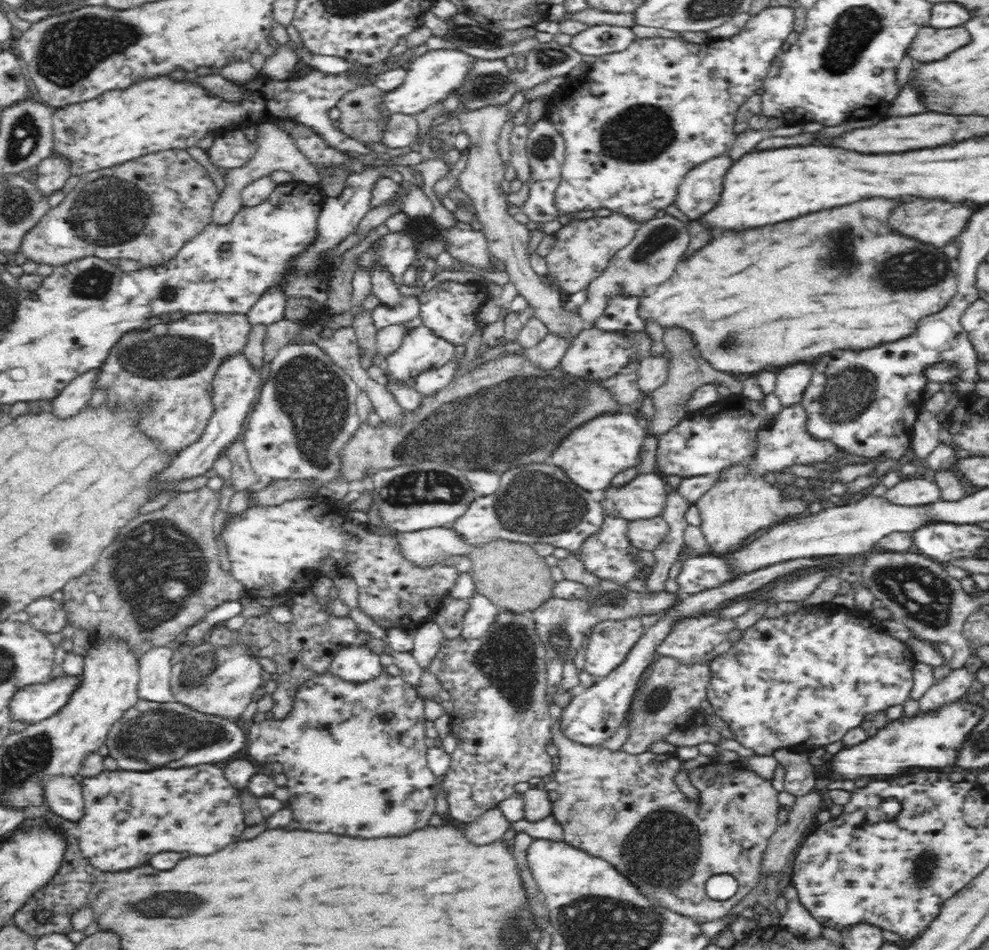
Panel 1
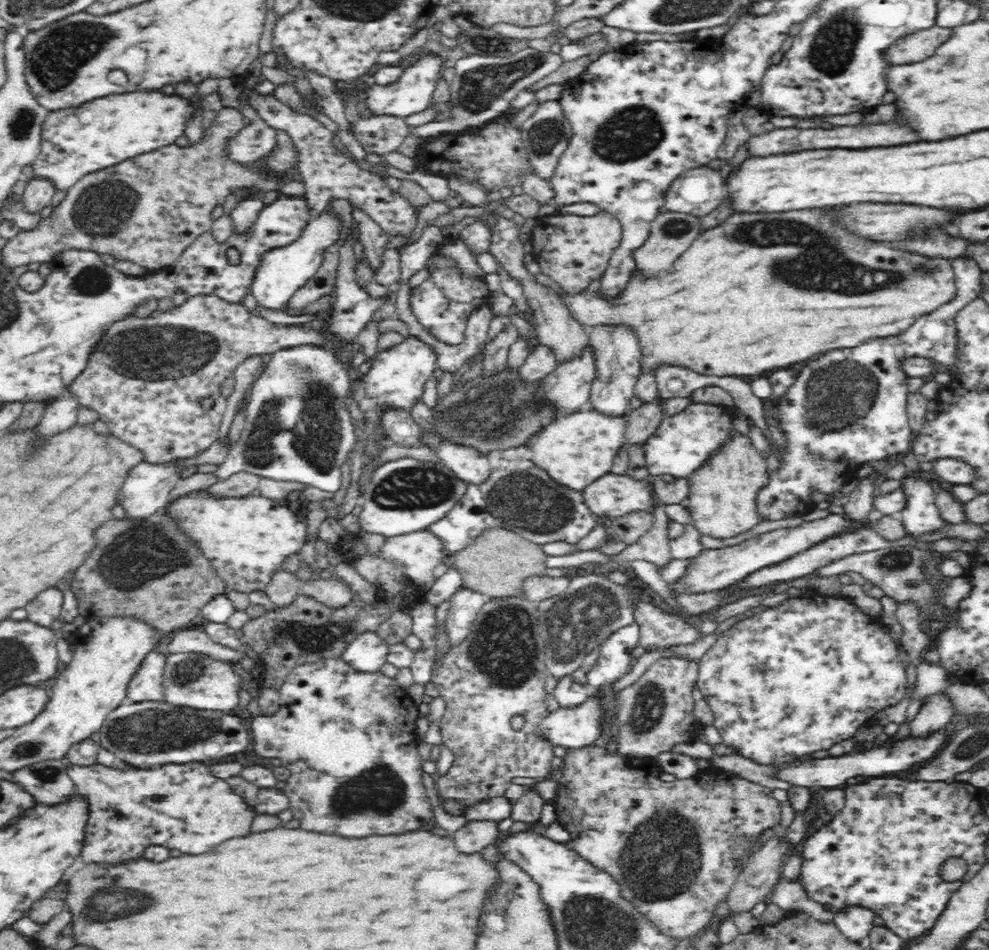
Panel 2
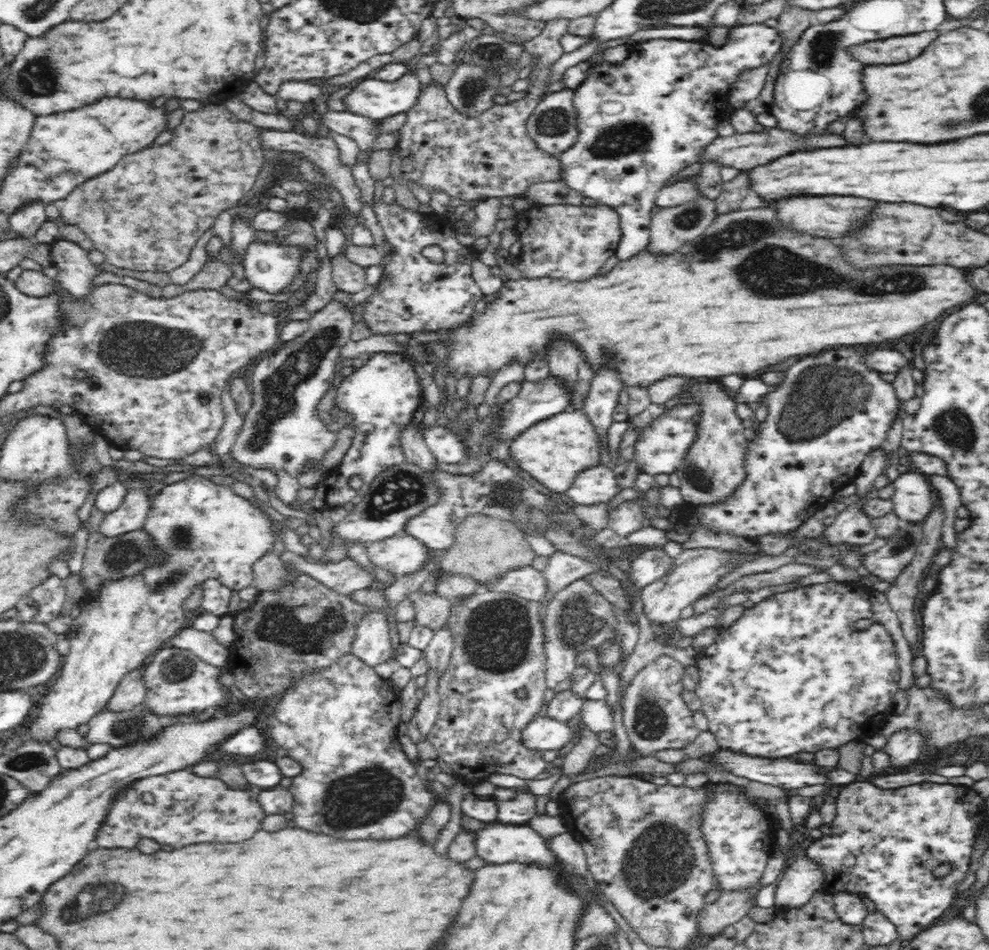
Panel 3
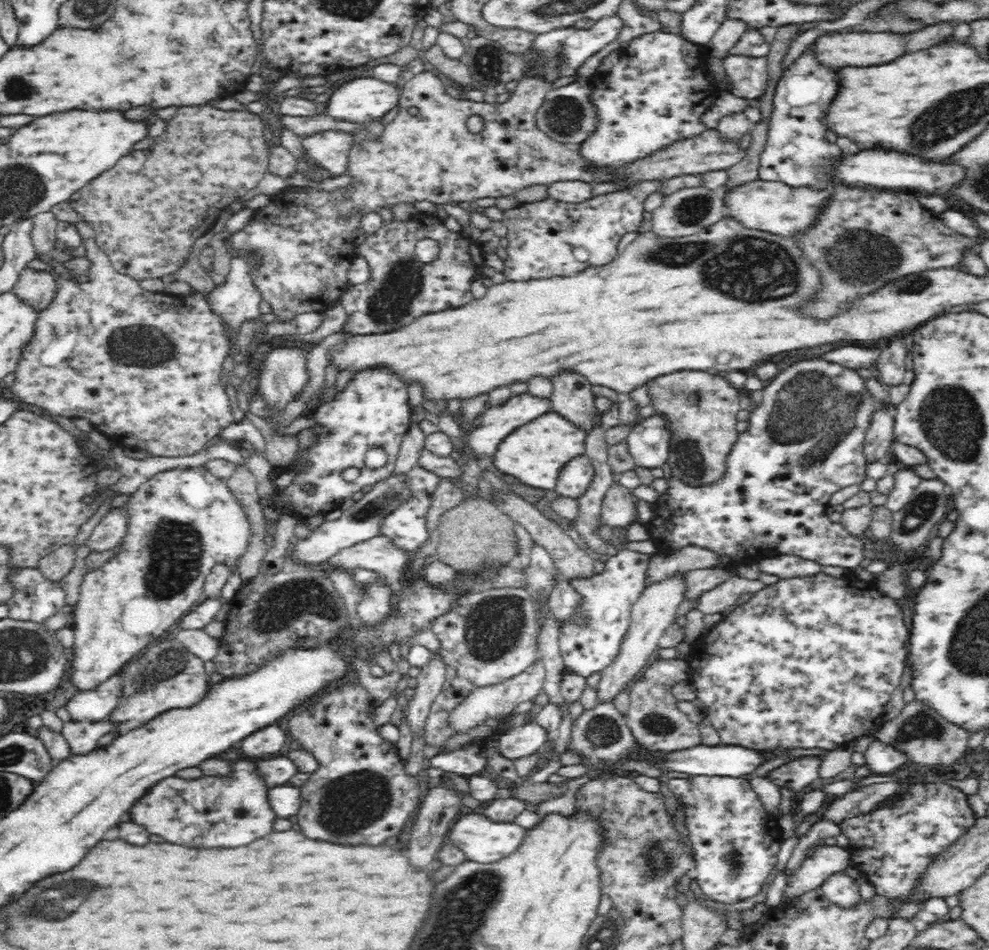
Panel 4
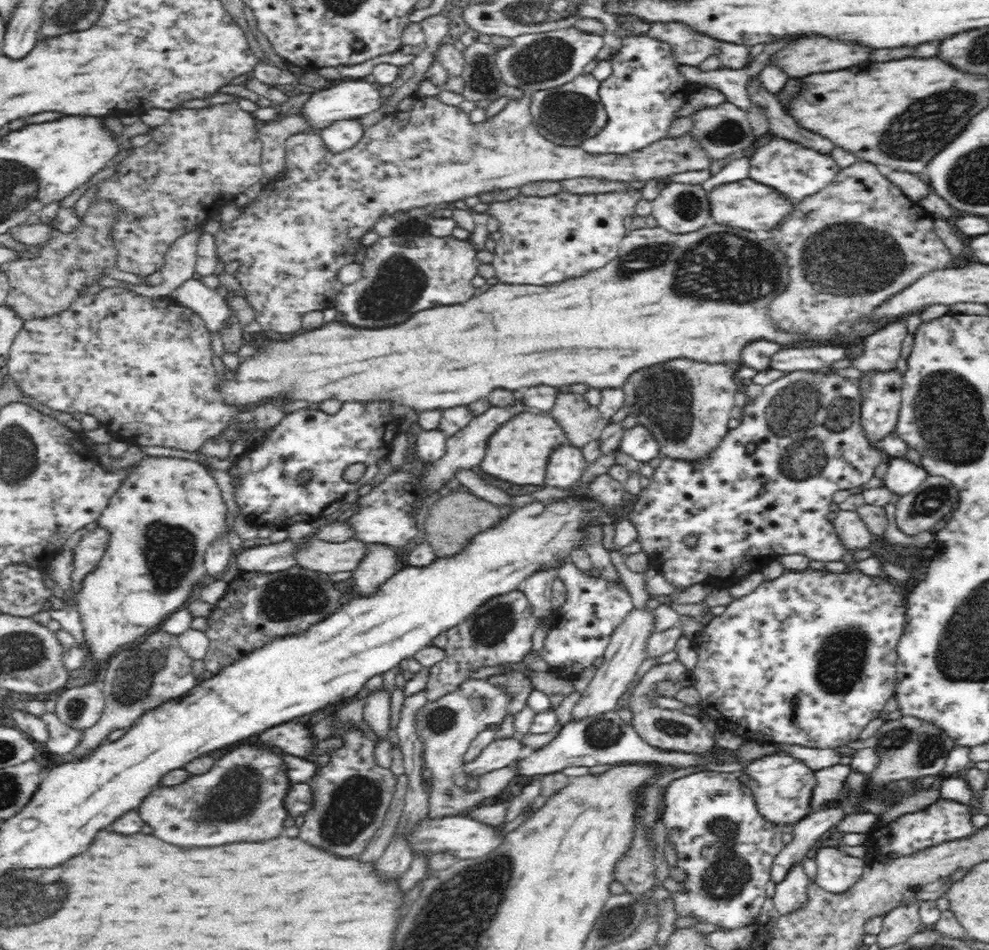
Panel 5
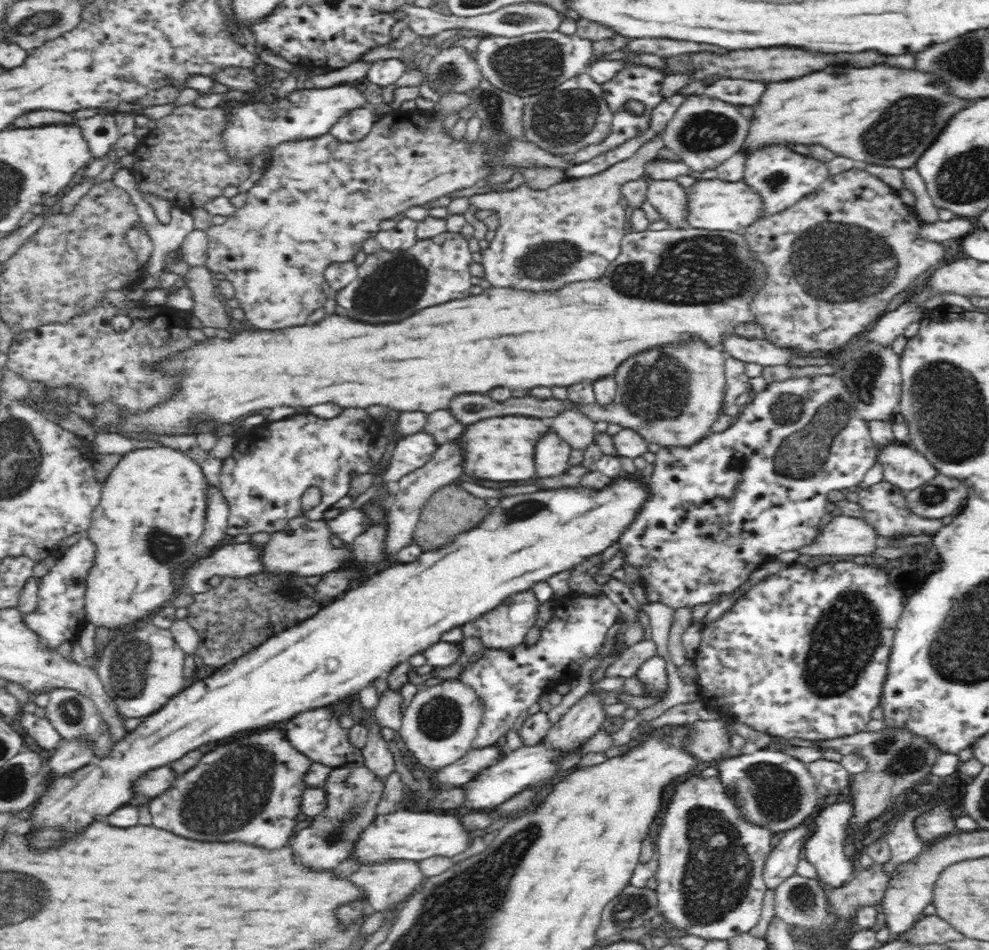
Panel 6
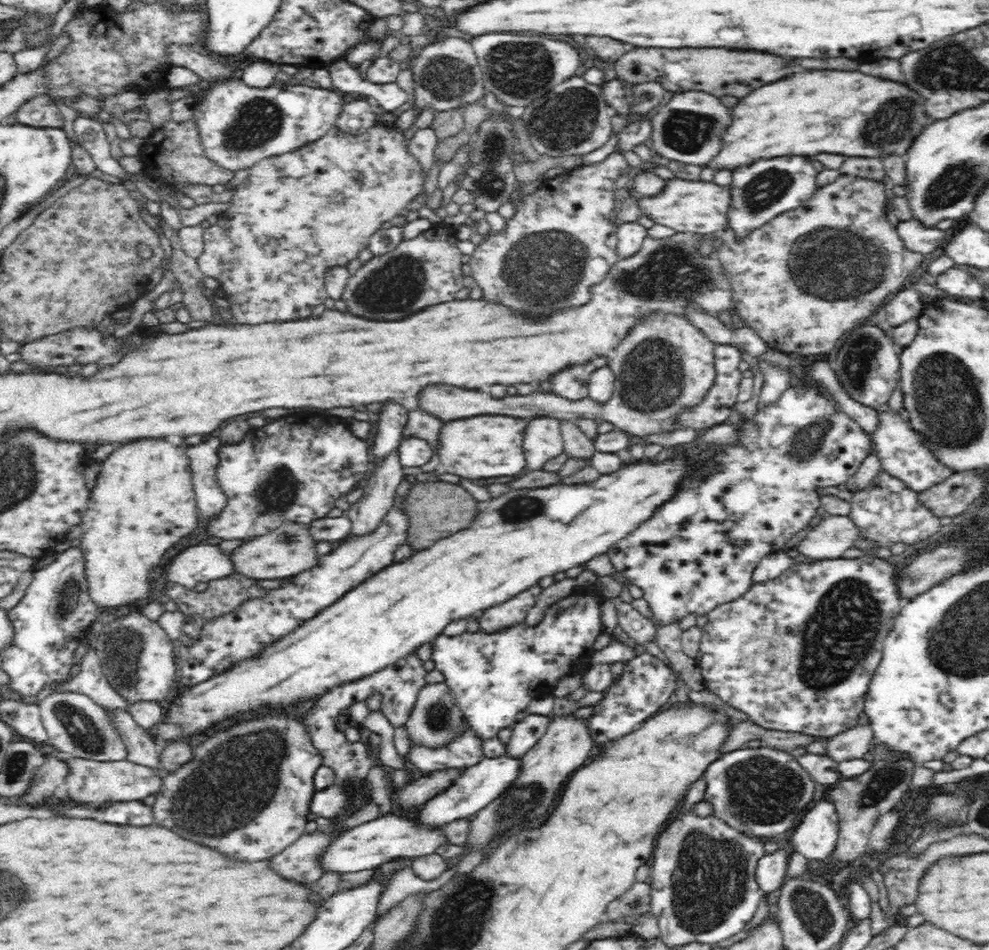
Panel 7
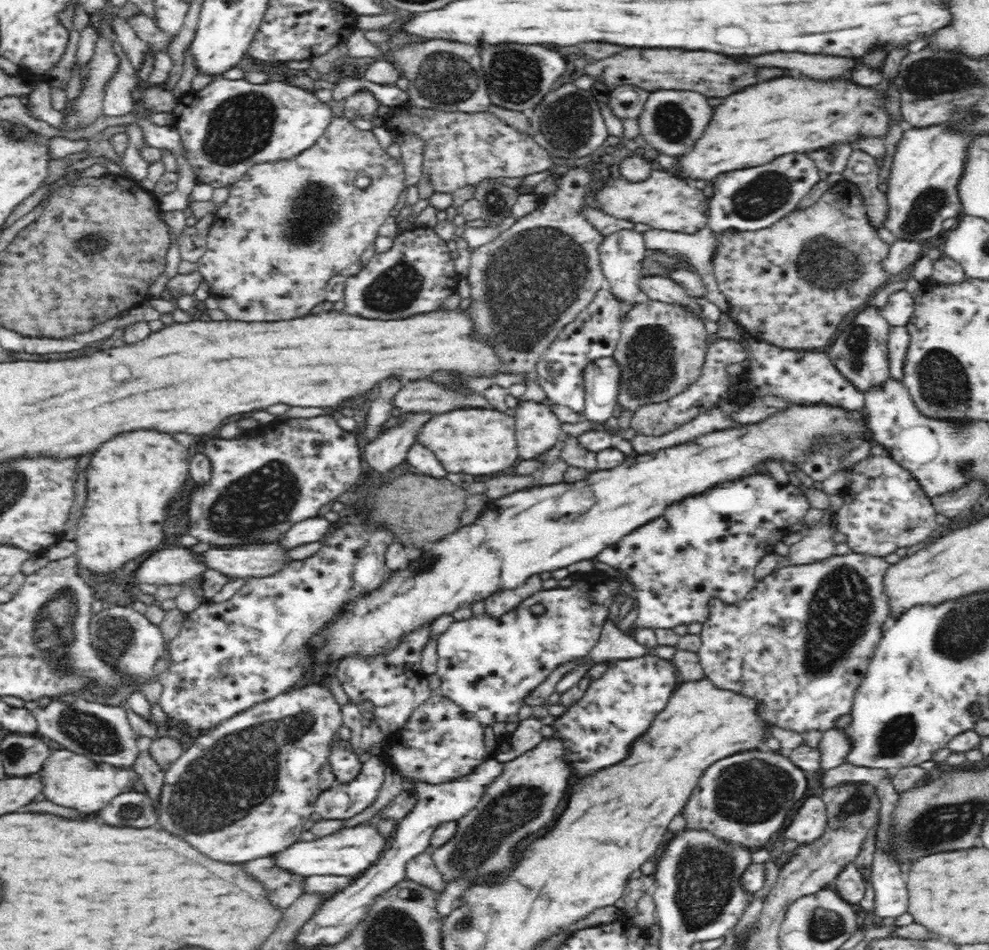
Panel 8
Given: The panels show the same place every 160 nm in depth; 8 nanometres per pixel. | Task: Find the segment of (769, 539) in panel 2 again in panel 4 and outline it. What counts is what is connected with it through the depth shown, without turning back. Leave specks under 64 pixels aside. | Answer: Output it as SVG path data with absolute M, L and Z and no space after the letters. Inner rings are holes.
M678 572L678 574L670 576L670 578L653 582L644 589L644 592L642 592L632 608L632 622L630 622L628 634L622 640L618 658L614 660L612 666L608 666L601 673L602 681L598 691L596 691L601 704L602 702L613 702L620 690L626 684L632 683L634 675L645 668L648 657L659 648L659 639L674 623L678 606L686 600L686 594L688 594L688 584L686 584L686 576L682 572Z

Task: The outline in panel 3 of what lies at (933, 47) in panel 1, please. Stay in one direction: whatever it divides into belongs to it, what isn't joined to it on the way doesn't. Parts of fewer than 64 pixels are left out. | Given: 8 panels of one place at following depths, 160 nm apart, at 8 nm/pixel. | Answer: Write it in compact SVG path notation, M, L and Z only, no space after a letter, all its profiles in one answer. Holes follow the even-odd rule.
M938 30L900 36L892 40L880 40L880 44L868 44L868 48L860 48L856 56L860 56L864 64L874 64L874 66L876 64L904 64L908 60L918 58L936 38L938 38Z

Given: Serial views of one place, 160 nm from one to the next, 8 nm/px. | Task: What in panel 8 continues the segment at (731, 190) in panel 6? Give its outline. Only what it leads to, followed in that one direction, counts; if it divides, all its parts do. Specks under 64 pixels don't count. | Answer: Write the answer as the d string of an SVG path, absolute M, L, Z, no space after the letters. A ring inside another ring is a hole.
M662 169L654 170L644 182L628 182L626 179L610 179L595 193L600 210L620 220L649 224L651 229L668 230L683 234L695 234L711 222L712 197L706 192Z

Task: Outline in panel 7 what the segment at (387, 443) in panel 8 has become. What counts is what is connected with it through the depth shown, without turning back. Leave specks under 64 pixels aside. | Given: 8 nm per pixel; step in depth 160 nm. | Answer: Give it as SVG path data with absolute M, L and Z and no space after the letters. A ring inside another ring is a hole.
M397 450L375 464L362 496L343 514L352 521L352 535L372 534L394 504L398 486L406 478Z

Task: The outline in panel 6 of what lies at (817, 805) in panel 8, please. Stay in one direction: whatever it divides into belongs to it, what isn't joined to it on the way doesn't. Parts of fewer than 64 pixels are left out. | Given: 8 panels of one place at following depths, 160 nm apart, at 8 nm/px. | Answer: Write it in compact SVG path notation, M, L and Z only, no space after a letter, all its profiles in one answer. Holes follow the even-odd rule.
M851 797L847 801L832 804L828 807L819 808L816 818L814 818L814 828L812 836L804 844L805 858L810 861L817 870L817 880L826 888L843 887L855 874L854 862L844 854L844 841L846 830L854 815L854 801Z

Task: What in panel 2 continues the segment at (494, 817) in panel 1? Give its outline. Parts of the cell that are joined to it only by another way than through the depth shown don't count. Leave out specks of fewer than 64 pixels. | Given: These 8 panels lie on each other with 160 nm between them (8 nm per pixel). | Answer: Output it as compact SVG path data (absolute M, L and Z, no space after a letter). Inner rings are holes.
M472 820L460 830L454 831L454 834L456 834L456 846L460 848L460 852L478 852L495 843L500 830L498 830L498 822Z

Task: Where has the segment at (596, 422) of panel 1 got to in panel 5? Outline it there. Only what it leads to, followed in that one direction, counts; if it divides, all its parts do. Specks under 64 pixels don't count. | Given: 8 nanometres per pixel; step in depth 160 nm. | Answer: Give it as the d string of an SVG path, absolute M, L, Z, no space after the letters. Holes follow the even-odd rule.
M524 414L520 420L508 424L508 428L500 428L492 438L488 448L488 456L480 464L482 470L502 478L506 482L514 482L518 486L542 486L545 484L548 460L554 450L570 444L564 427L549 414Z

